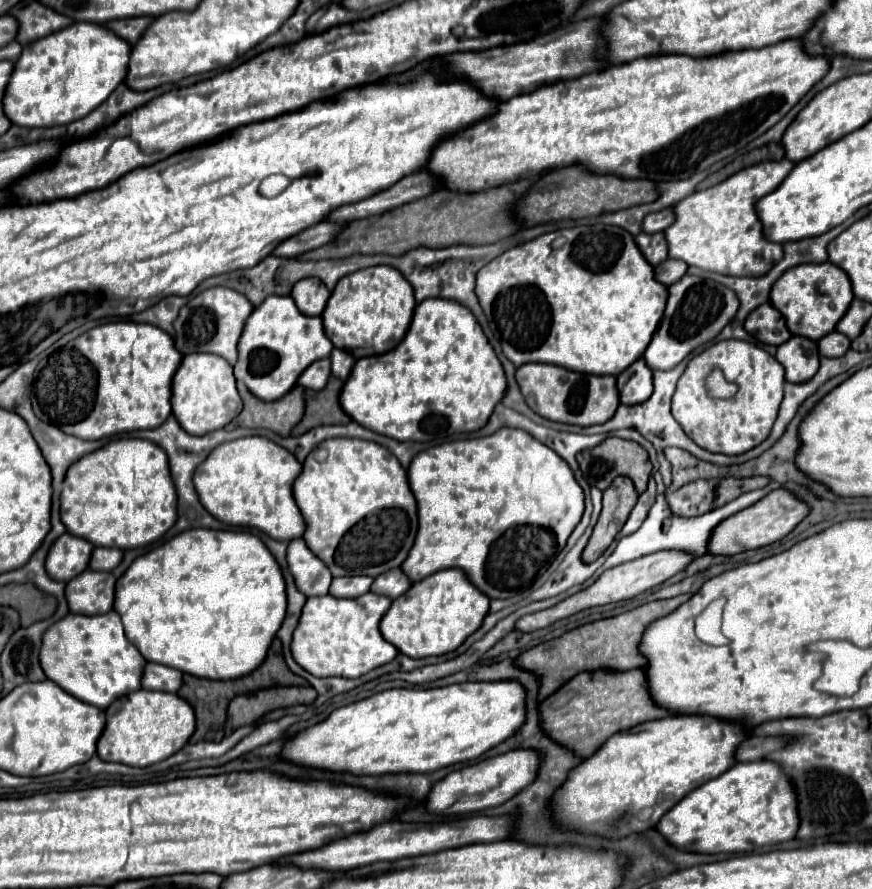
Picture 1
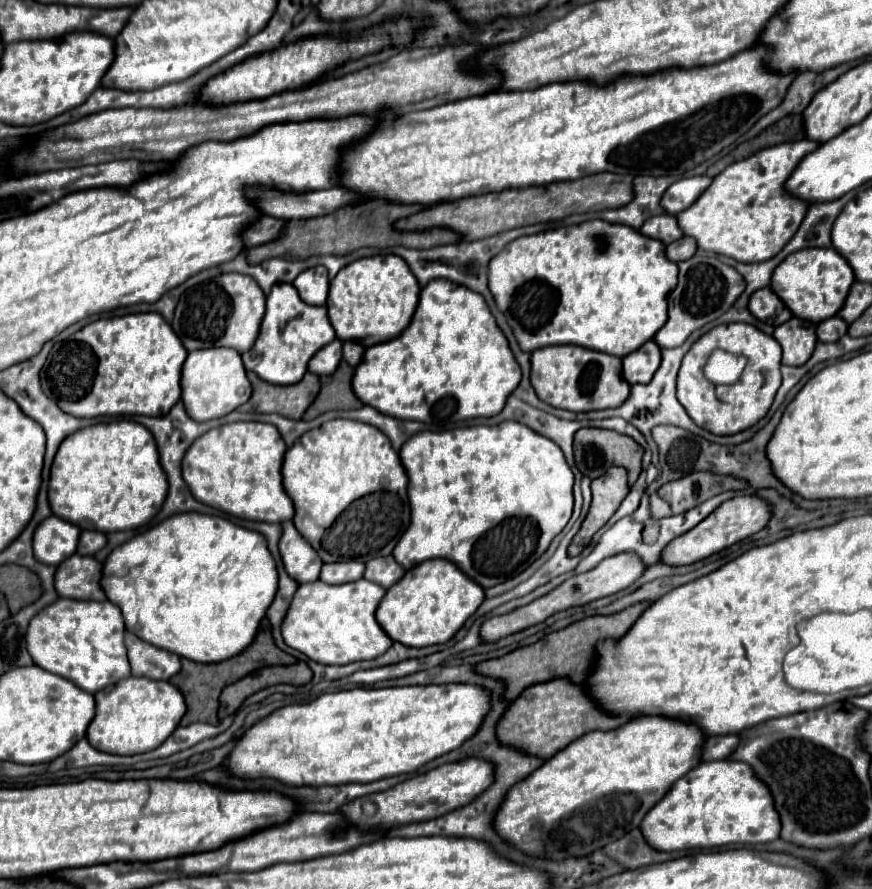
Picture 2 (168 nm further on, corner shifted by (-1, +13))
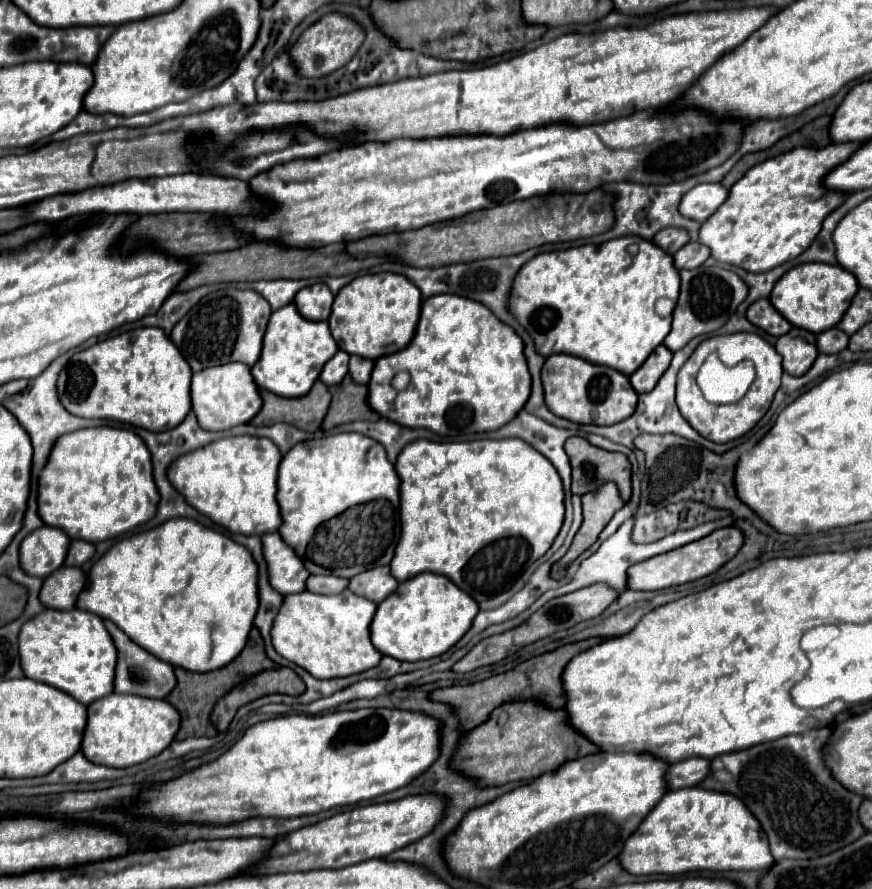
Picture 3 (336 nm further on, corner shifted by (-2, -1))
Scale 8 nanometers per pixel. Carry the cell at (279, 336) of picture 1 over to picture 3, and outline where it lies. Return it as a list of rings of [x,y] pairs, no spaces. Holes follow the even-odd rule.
[[[293,303],[271,313],[263,351],[259,361],[251,367],[255,383],[281,397],[303,397],[309,393],[311,385],[317,381],[323,365],[339,351],[335,339],[331,337],[327,321],[307,321],[299,315]]]

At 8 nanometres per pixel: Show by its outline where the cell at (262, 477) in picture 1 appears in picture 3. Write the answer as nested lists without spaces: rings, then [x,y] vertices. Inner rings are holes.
[[[225,437],[181,455],[181,459],[169,467],[169,481],[191,507],[207,515],[213,523],[231,533],[261,537],[281,527],[281,513],[275,499],[279,463],[279,447],[267,437]]]

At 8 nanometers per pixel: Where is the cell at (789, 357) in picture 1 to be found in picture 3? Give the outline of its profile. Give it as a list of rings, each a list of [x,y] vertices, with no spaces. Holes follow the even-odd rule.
[[[793,327],[787,335],[779,337],[775,347],[777,353],[783,357],[783,369],[795,377],[807,373],[819,355],[815,335],[797,327]]]

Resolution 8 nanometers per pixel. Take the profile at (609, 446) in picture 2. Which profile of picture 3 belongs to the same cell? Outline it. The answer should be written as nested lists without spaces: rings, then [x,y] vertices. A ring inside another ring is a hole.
[[[571,437],[565,443],[565,451],[567,451],[567,455],[571,459],[571,467],[573,467],[573,487],[571,487],[573,493],[585,495],[587,491],[599,489],[607,481],[615,481],[621,491],[623,501],[631,499],[631,463],[623,453],[611,453],[611,451],[599,449],[583,437]]]

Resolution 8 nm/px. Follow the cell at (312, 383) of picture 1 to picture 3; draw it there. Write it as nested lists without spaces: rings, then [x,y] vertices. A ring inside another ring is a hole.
[[[339,351],[333,359],[329,359],[319,375],[319,379],[325,385],[339,385],[343,381],[343,377],[347,375],[347,363],[349,363],[349,355],[345,351]]]

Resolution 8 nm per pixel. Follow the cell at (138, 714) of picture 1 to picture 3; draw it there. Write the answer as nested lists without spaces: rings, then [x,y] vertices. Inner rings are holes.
[[[111,693],[87,707],[87,727],[81,743],[83,755],[105,767],[131,767],[165,751],[179,731],[179,711],[163,699]]]

